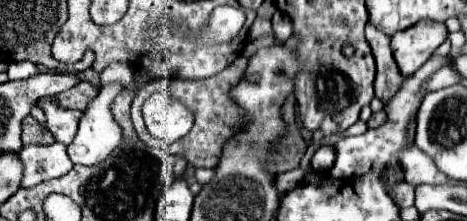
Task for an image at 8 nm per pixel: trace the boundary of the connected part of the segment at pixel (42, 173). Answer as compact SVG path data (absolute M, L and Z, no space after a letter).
M28 144L18 156L24 168L20 182L22 188L30 188L42 180L58 178L74 166L66 154L66 146L62 144Z

